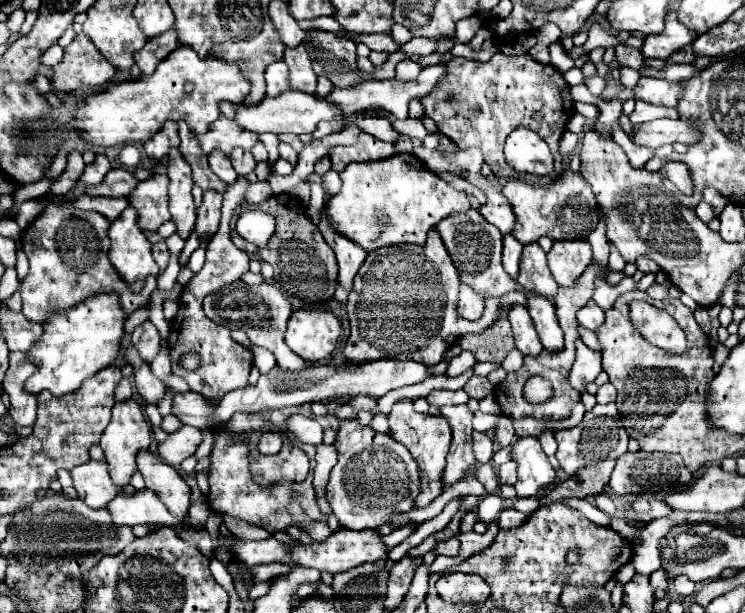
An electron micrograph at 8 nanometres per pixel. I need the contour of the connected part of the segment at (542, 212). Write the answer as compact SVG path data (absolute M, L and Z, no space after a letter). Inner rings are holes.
M566 166L562 176L546 188L535 187L512 178L506 182L502 194L508 198L516 214L516 226L512 230L512 236L522 244L538 242L540 236L548 236L552 240L588 238L588 234L598 224L598 204L592 194L592 188L584 180L584 176L580 172L574 172L570 166Z

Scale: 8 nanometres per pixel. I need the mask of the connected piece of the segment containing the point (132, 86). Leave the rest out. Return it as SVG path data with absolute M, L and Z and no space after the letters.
M178 46L168 54L168 60L162 60L156 66L154 74L144 74L138 80L114 84L88 96L72 120L72 126L82 130L82 138L94 146L146 142L166 120L184 120L196 134L200 134L208 132L212 120L220 116L218 104L222 100L238 104L250 94L250 88L252 84L244 78L238 64L228 64L228 60L220 60L216 56L200 58L192 48Z

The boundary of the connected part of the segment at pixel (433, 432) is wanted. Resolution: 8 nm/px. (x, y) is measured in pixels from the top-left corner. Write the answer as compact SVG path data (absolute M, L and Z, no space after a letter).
M410 400L398 402L388 414L388 420L390 420L388 434L410 450L410 454L414 456L420 468L420 494L416 498L416 506L428 506L436 498L436 482L440 480L442 470L446 466L446 454L452 440L450 424L448 420L444 420L444 416L430 416L430 414L416 412Z

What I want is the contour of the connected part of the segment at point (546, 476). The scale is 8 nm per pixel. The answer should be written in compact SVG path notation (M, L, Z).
M518 436L512 442L512 460L518 464L518 482L516 492L518 498L538 496L548 484L556 480L556 472L548 462L548 456L542 452L538 438L534 436Z

